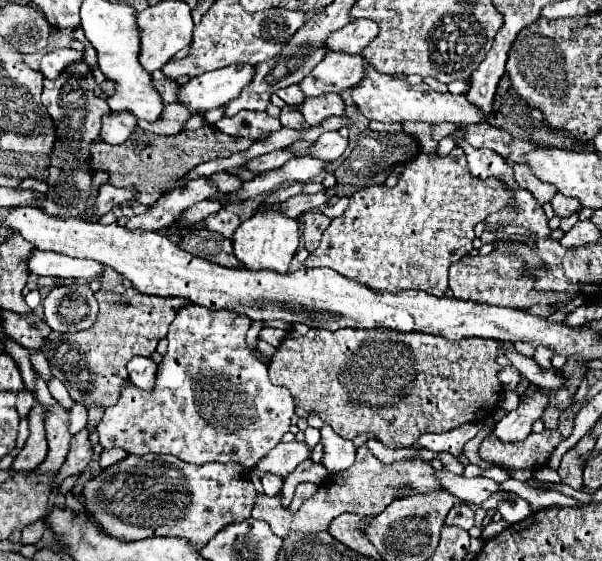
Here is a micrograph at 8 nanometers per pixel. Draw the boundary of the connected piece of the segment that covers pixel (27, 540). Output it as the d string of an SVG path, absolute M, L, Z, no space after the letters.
M39 519L37 523L33 523L33 525L27 525L27 527L23 529L23 535L21 535L20 541L24 545L36 544L37 541L41 539L43 531L45 531L45 519Z

